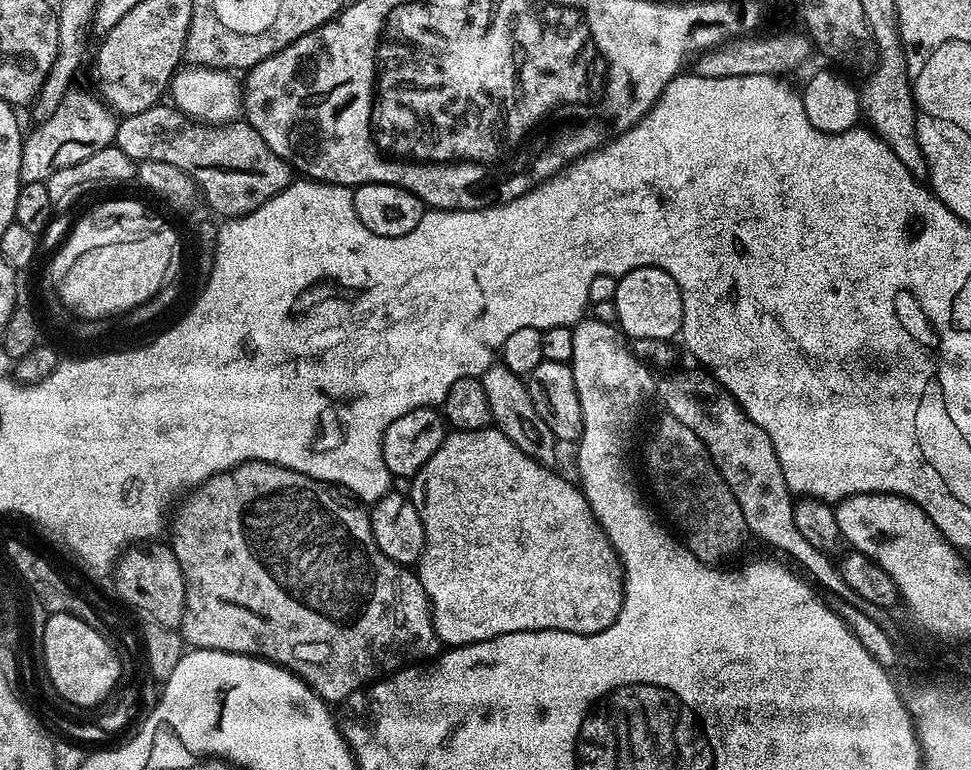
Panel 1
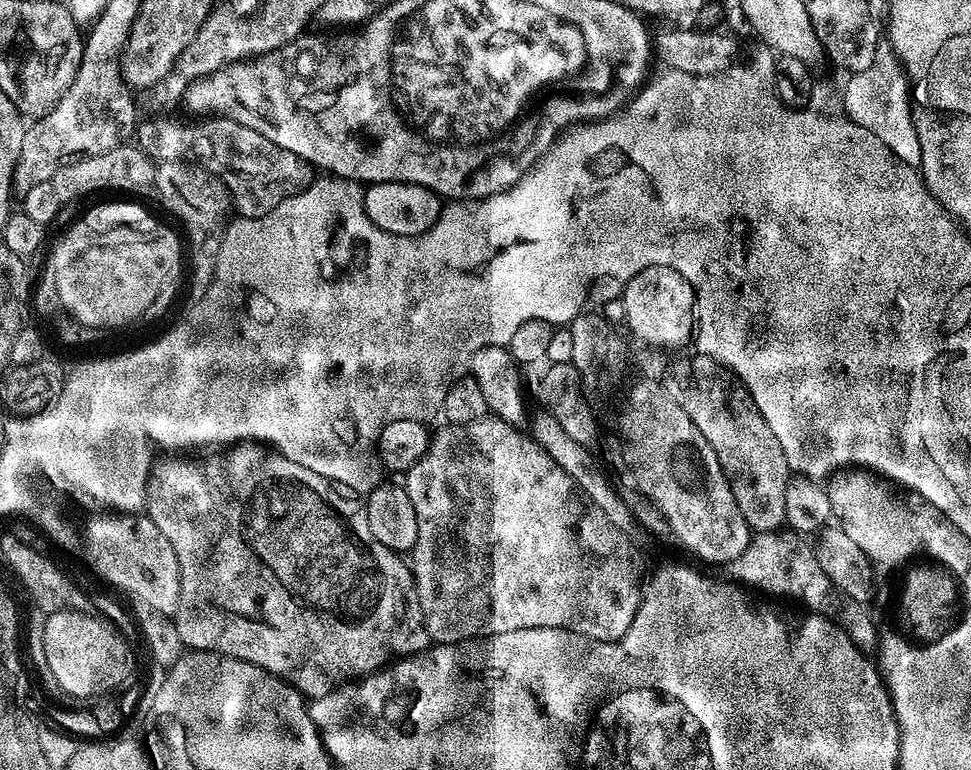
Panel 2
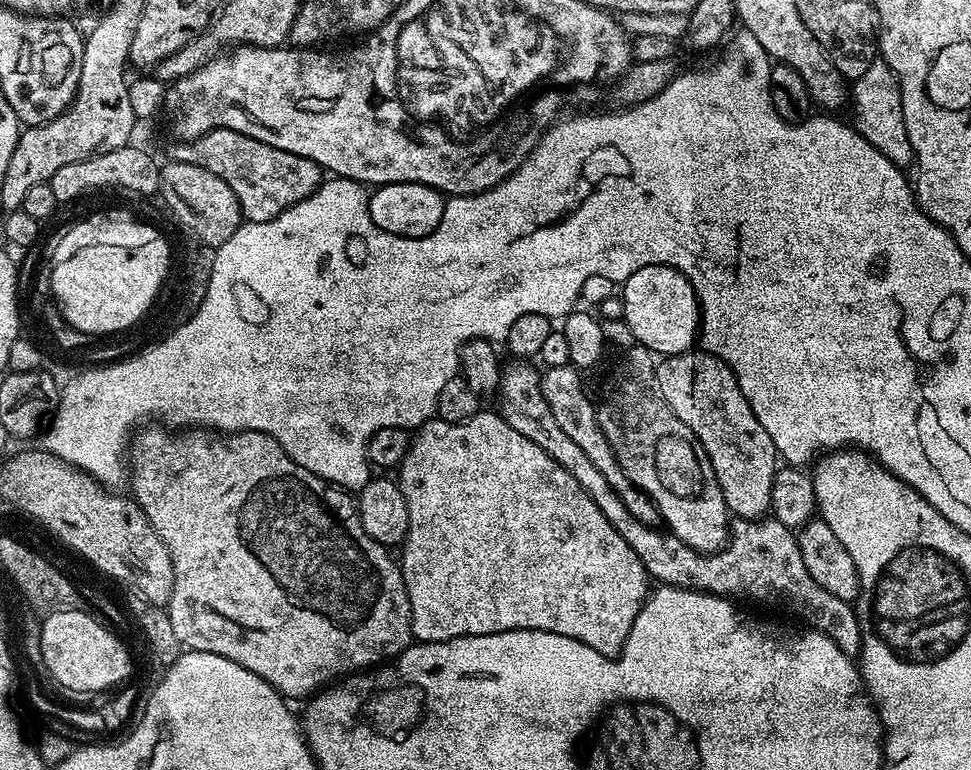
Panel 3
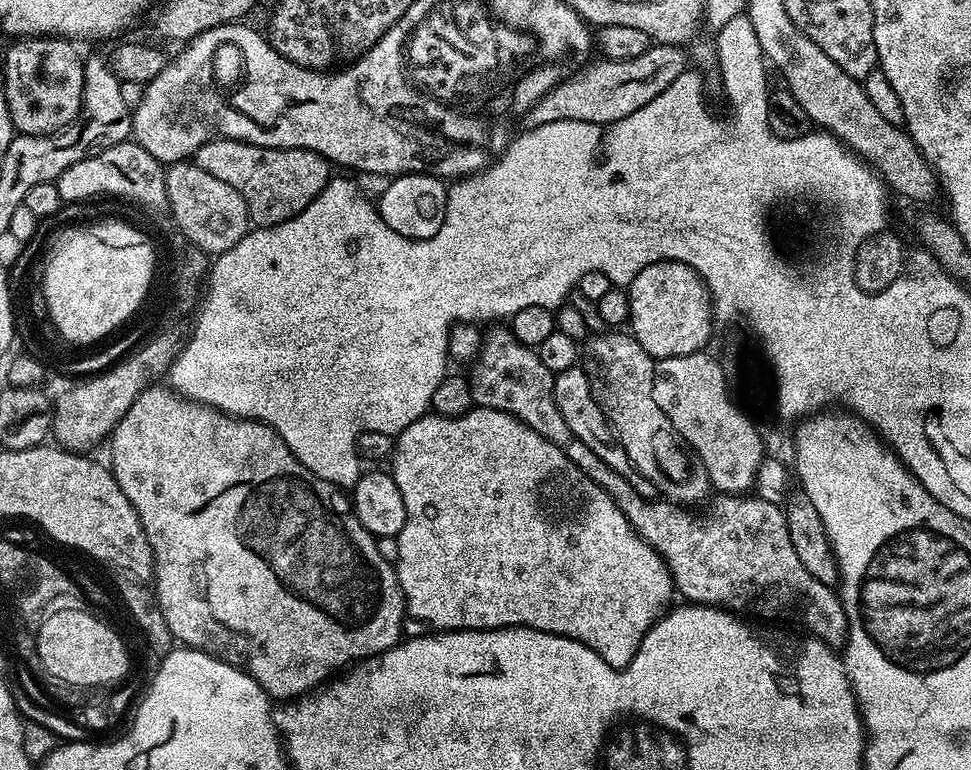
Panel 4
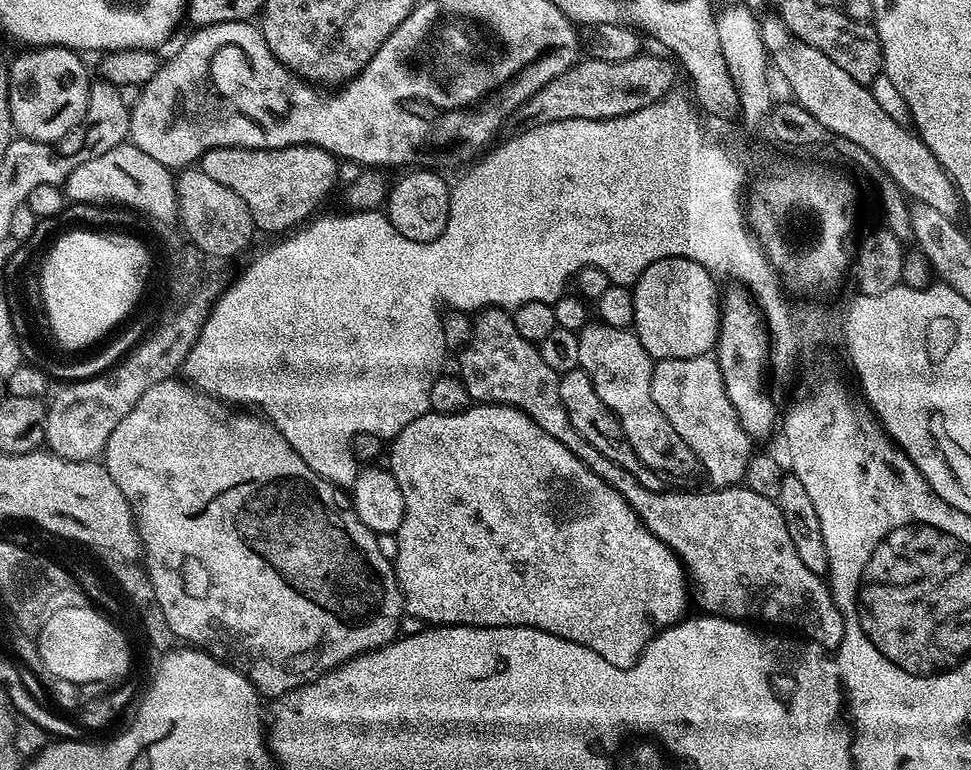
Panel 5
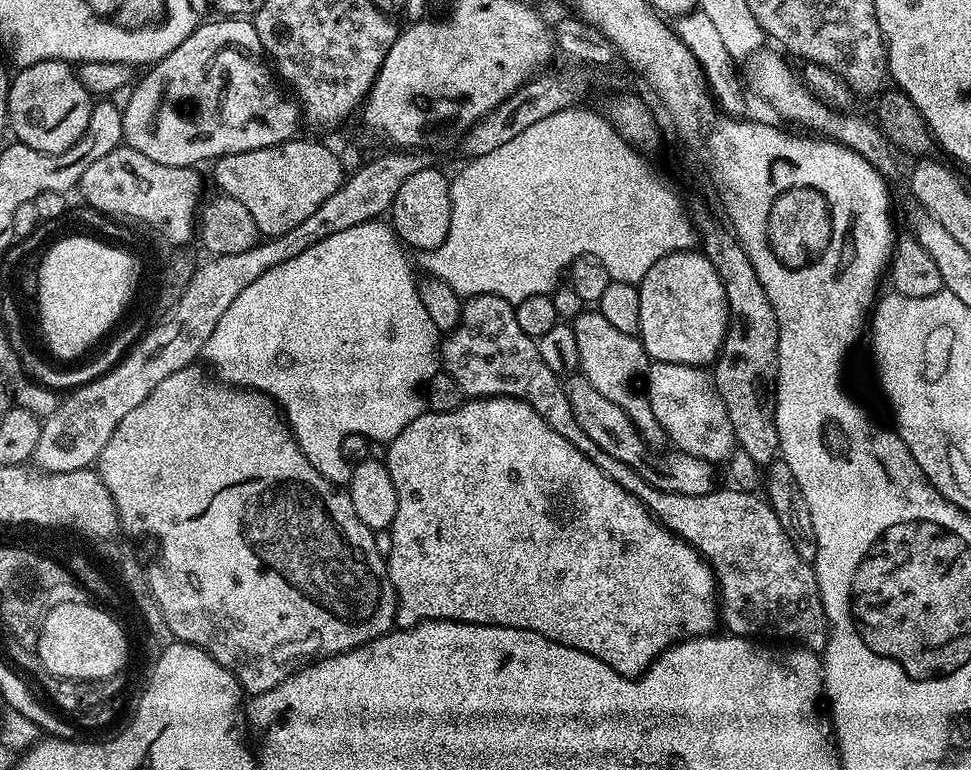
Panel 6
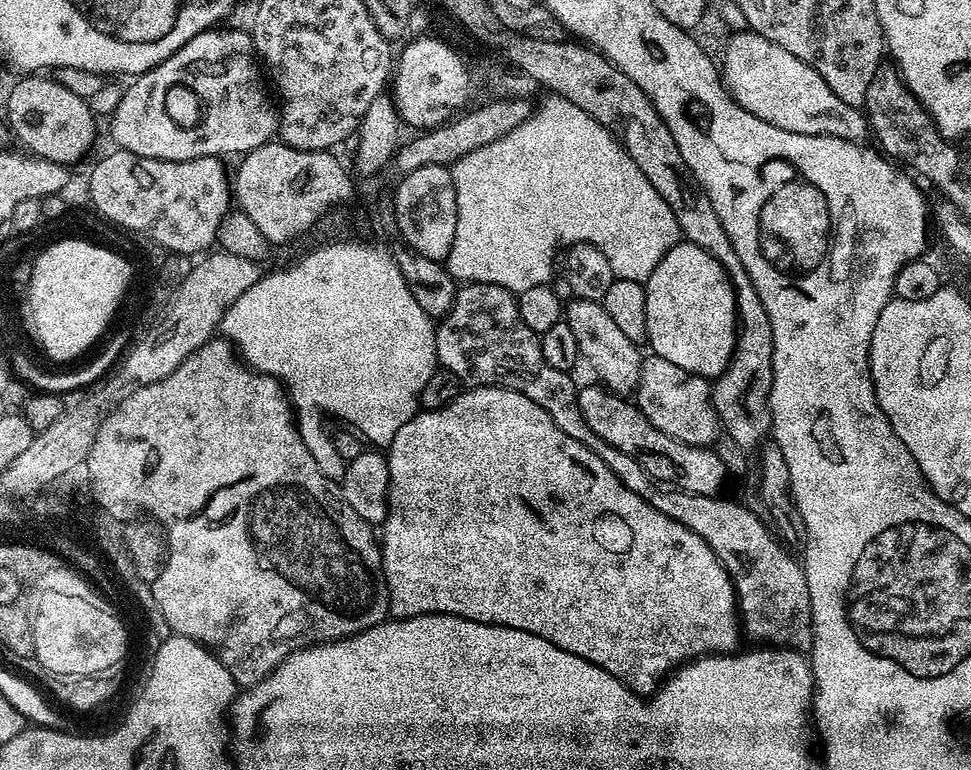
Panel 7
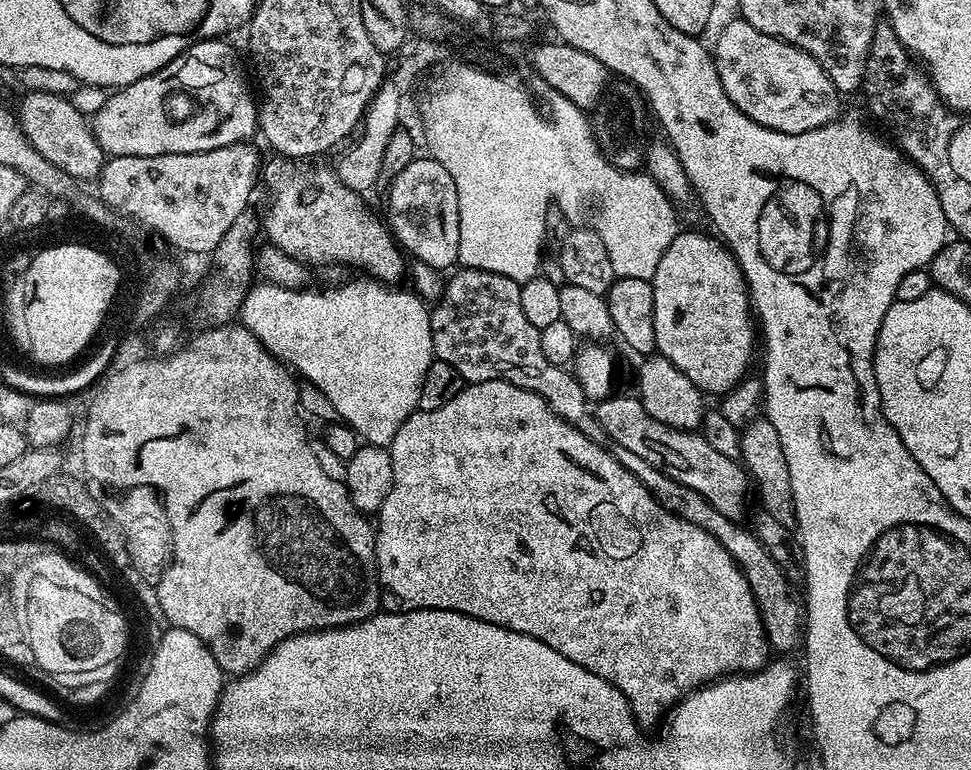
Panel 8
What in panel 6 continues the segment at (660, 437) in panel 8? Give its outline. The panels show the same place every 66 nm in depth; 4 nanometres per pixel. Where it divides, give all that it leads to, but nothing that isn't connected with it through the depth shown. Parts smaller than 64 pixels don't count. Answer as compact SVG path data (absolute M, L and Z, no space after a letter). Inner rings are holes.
M573 375L567 381L566 387L570 398L570 410L574 410L574 418L578 426L582 426L582 430L586 430L586 435L598 446L602 446L606 454L614 454L618 462L626 462L626 466L642 474L642 478L646 478L650 486L674 494L691 496L716 491L718 472L716 476L717 469L709 460L703 460L679 450L665 451L661 454L649 448L648 443L637 434L634 422L630 422L626 410L622 410L622 406L614 406L610 398L602 398L601 392L594 390L594 386L590 386L590 382L585 380L583 375ZM664 454L665 456L660 456Z

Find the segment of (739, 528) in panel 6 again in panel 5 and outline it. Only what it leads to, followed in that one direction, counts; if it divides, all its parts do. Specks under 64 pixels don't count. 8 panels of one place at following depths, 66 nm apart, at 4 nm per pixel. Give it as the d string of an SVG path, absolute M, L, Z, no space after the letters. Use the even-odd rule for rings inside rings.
M487 307L483 309L475 317L472 327L472 338L462 351L459 353L460 369L458 375L460 381L466 386L466 390L471 394L473 401L483 402L486 404L508 404L511 408L519 408L521 412L526 413L532 421L538 426L542 426L542 430L546 434L550 434L550 438L554 438L558 442L562 442L562 446L566 446L566 450L570 450L588 469L594 474L598 474L598 478L602 478L614 490L618 490L618 494L622 494L622 498L634 510L634 514L646 526L646 530L650 530L650 534L654 534L654 538L658 538L673 552L680 560L681 565L686 569L687 579L690 581L691 587L694 589L694 596L700 599L700 604L705 613L714 616L724 616L727 620L739 620L741 622L756 622L752 620L761 620L764 624L781 624L784 628L792 628L797 624L802 631L805 632L807 639L811 643L820 645L825 650L835 650L839 648L842 638L844 637L844 619L838 610L836 603L832 600L832 589L817 573L806 570L806 566L802 563L802 558L798 558L798 554L794 550L794 541L790 539L790 530L786 530L786 522L782 518L782 509L775 500L770 498L762 498L762 494L754 494L754 490L750 490L747 486L733 486L731 488L713 487L712 492L664 492L665 490L657 490L655 488L643 488L638 482L638 478L634 478L634 474L630 474L622 466L618 466L618 462L610 462L610 458L606 458L606 454L602 454L602 450L594 450L594 446L590 446L590 442L586 442L586 438L582 438L582 434L578 434L578 430L574 430L574 426L570 426L570 418L566 414L566 410L562 406L562 402L558 398L558 386L560 385L560 376L554 370L550 370L550 366L546 366L546 362L542 362L542 354L539 347L531 344L526 338L522 338L522 334L518 334L518 326L514 326L511 315L503 308Z

